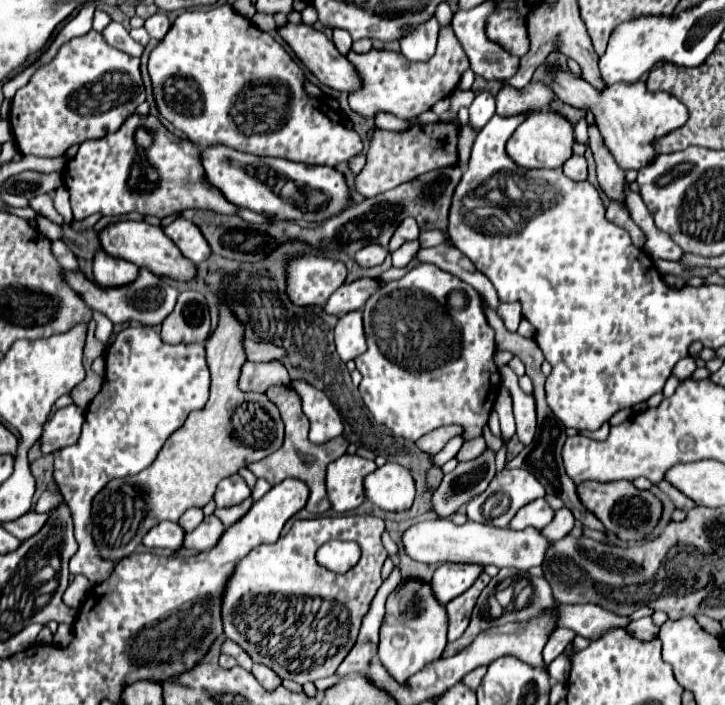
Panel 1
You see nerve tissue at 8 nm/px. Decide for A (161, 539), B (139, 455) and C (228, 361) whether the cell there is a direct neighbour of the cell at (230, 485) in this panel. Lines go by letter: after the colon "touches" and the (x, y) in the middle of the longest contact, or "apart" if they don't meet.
A: apart
B: apart
C: touches (220, 481)

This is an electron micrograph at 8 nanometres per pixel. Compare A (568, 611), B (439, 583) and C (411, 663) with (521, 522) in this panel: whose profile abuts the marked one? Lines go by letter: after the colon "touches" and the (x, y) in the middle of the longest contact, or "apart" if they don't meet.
A: apart
B: apart
C: apart

